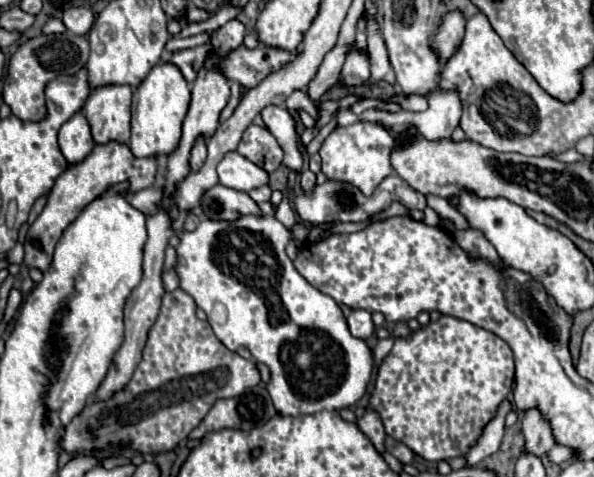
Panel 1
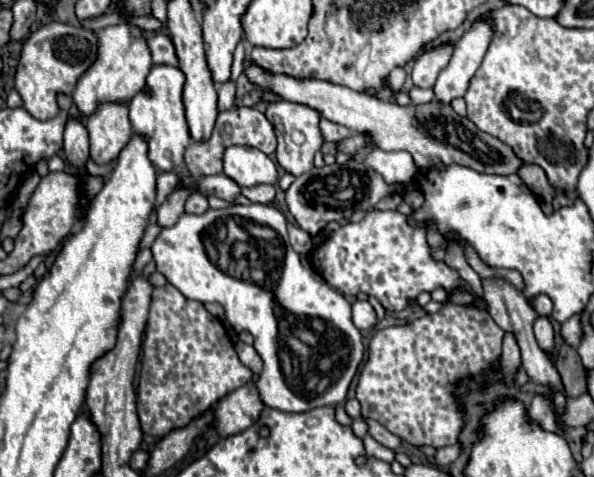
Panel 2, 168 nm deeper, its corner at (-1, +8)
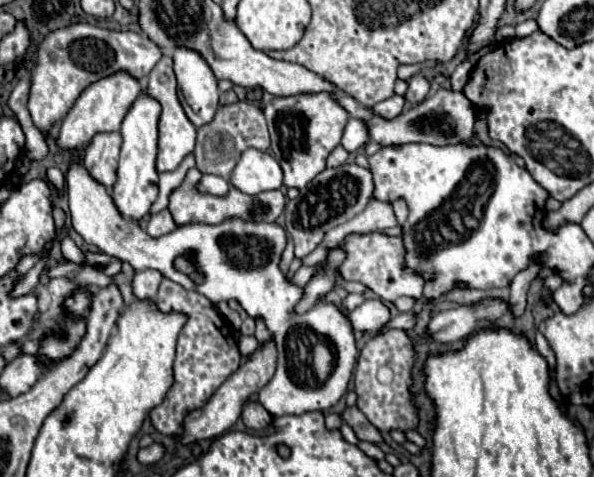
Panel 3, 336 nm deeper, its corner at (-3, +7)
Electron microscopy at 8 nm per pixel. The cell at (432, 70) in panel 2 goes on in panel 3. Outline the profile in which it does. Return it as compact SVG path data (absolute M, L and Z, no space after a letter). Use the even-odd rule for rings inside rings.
M411 77L409 81L407 81L407 93L405 93L405 101L409 101L409 103L421 103L425 97L427 97L427 93L429 93L429 81L425 79L425 77Z

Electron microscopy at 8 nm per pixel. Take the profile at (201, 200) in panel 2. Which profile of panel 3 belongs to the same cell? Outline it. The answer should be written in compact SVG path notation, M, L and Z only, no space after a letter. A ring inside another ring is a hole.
M193 167L187 171L187 177L185 181L171 193L169 197L169 211L173 215L173 221L177 223L177 227L181 225L187 225L187 223L209 223L209 225L217 225L217 223L223 223L227 219L233 219L233 217L239 217L243 221L265 221L265 223L273 223L277 221L277 217L283 213L285 209L285 195L281 191L263 191L259 195L245 195L241 193L239 189L235 189L233 185L229 187L229 193L223 195L223 197L213 197L213 195L205 195L205 193L199 193L195 189L195 185L199 183L199 169Z

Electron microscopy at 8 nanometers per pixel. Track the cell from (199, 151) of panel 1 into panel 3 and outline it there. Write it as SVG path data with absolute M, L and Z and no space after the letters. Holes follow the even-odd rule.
M175 49L173 61L179 101L191 123L201 127L213 119L219 107L217 79L199 53L191 53L189 49Z

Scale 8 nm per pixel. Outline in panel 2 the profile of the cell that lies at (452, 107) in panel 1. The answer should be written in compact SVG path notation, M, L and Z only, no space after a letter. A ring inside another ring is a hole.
M473 22L473 26L457 40L453 60L445 70L439 72L439 78L433 86L437 102L451 104L455 98L465 96L469 82L487 52L491 36L493 30L489 22Z

